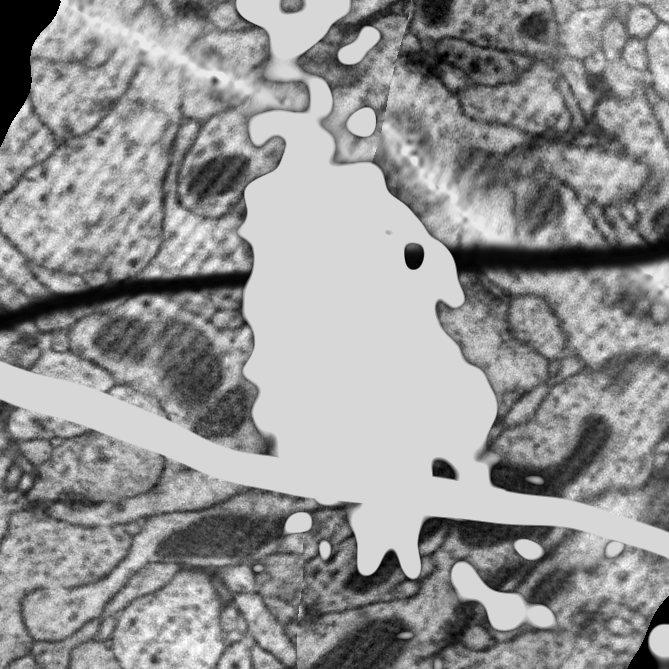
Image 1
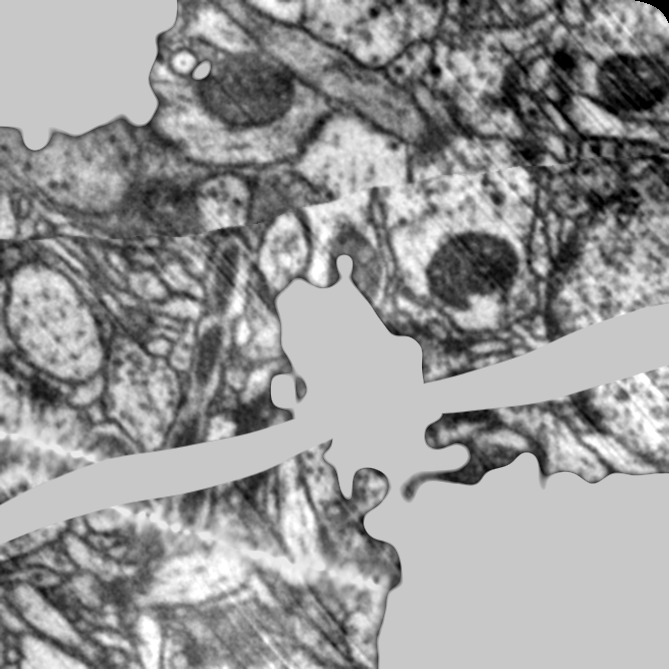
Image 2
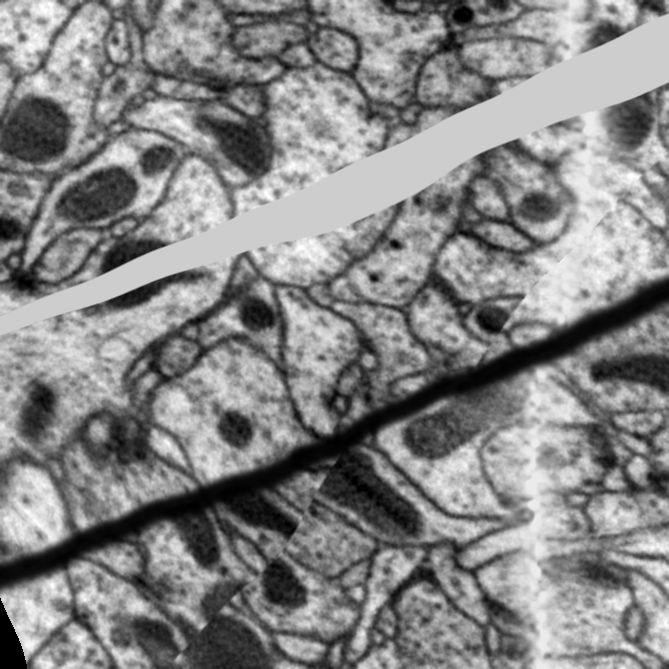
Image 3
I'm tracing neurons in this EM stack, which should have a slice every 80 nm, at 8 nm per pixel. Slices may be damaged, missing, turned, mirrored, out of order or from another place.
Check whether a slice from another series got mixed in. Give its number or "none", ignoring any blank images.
2

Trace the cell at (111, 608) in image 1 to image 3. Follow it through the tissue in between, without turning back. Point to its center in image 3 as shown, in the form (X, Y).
(461, 587)

